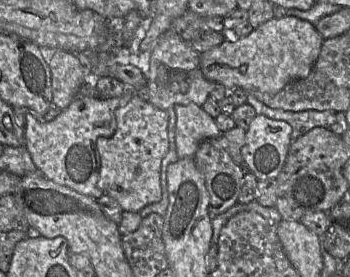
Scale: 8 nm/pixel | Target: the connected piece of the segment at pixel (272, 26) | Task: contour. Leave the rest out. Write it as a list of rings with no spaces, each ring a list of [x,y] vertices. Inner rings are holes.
[[[296,17],[273,18],[237,41],[225,40],[219,46],[201,53],[200,68],[206,79],[213,83],[222,83],[229,89],[242,88],[248,92],[259,90],[275,94],[288,83],[310,74],[320,54],[323,41],[324,38],[315,25],[308,21]]]

